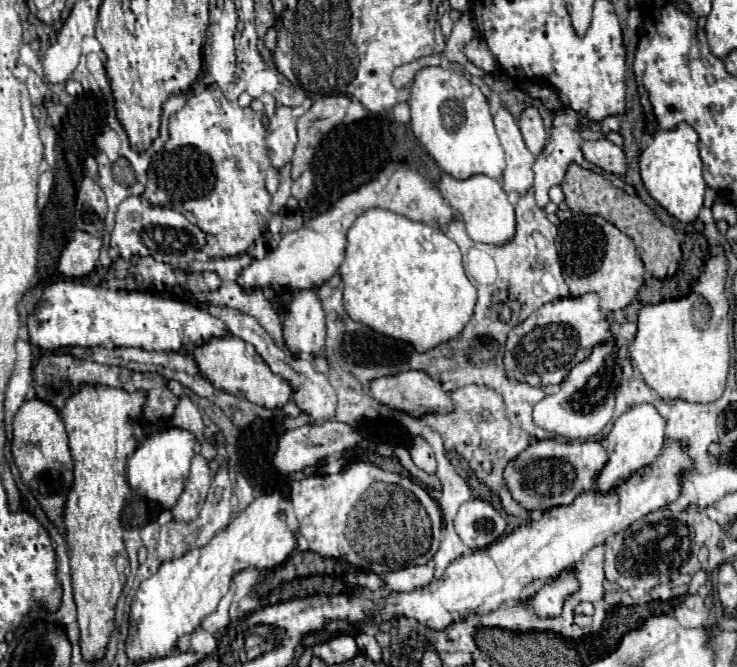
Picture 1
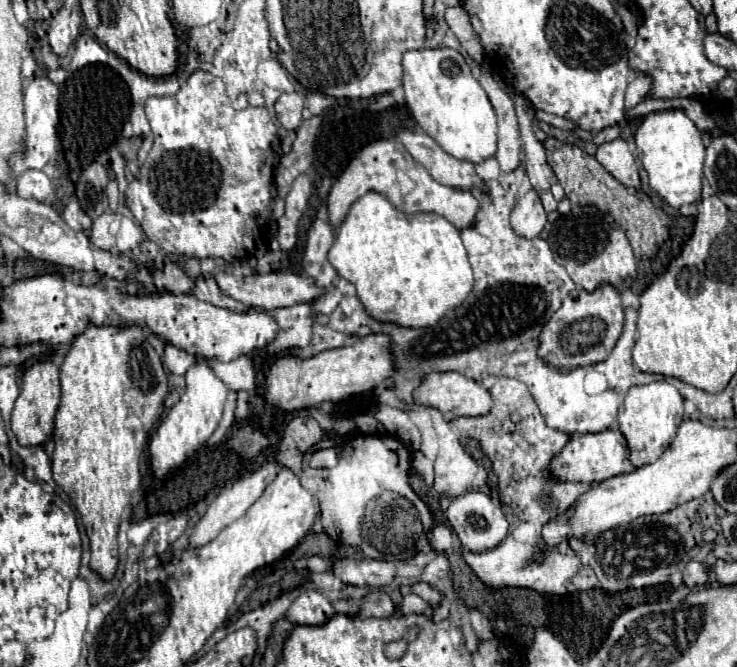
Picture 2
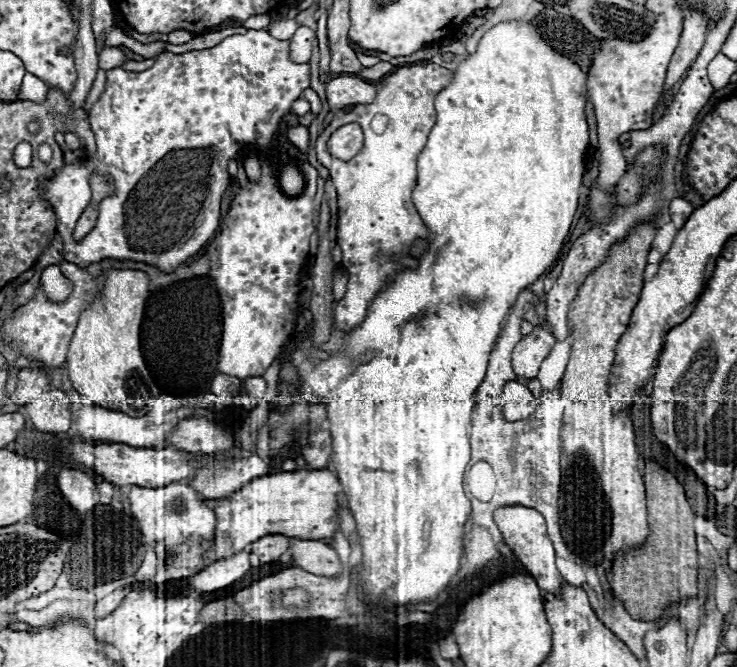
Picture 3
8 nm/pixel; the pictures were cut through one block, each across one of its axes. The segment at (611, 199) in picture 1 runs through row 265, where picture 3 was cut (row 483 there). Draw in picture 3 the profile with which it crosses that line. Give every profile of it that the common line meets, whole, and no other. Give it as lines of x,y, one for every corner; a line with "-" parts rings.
646,460
644,466
646,484
646,510
650,534
640,548
618,552
612,560
608,582
618,600
636,620
658,620
670,602
696,596
698,578
698,552
694,536
694,516
686,500
682,484
658,466
654,460

